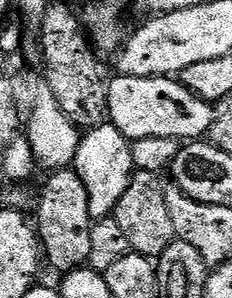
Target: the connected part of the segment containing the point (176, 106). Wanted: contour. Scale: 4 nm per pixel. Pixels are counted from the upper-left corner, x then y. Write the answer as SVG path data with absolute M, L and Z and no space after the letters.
M113 75L107 81L107 119L130 142L161 136L181 142L192 142L207 133L214 119L214 108L209 101L196 96L179 79L171 76L151 76L139 80L133 76Z

